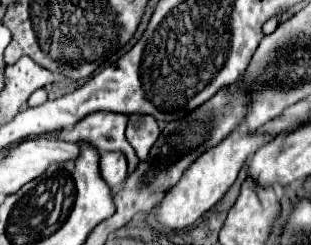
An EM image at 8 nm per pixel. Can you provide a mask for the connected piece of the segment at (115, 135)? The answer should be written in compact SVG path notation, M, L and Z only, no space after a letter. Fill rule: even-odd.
M97 111L93 115L87 115L77 123L69 133L65 133L65 141L89 141L97 149L107 151L121 151L127 155L129 171L137 167L139 159L133 151L133 147L125 141L125 127L127 127L127 115L113 115L109 111Z

